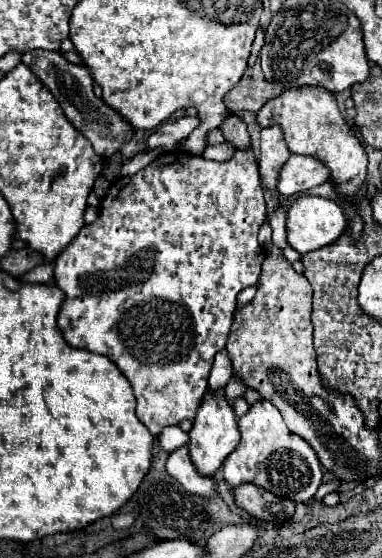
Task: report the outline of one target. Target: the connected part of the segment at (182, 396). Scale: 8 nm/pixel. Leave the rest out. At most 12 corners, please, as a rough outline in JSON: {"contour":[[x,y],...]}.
{"contour":[[252,147],[118,179],[58,327],[152,435],[194,419],[258,281]]}

